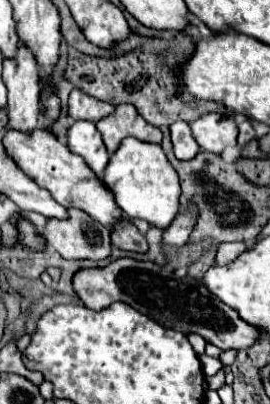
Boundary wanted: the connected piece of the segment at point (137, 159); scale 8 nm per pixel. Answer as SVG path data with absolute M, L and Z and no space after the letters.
M124 138L118 150L110 156L102 180L114 192L118 206L128 218L140 218L164 230L178 214L178 174L166 160L160 144L148 144L138 138Z

